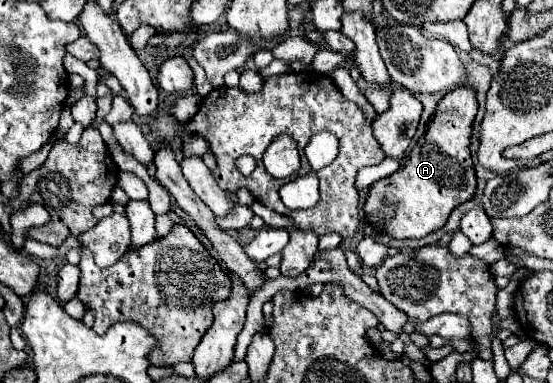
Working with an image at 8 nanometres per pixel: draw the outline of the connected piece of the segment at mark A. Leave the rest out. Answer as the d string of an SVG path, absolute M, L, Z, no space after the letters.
M471 85L449 91L437 103L425 135L417 141L405 163L369 189L363 211L379 233L391 235L395 239L425 237L441 229L457 205L473 199L477 179L469 143L475 115L477 97Z

